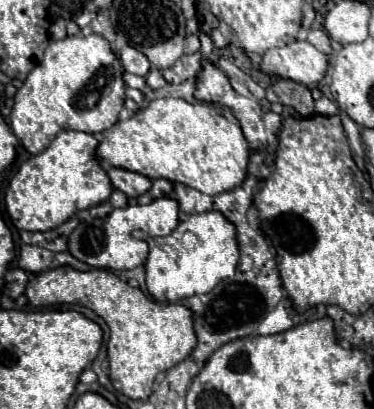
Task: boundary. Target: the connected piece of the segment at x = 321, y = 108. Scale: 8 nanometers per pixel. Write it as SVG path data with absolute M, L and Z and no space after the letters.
M319 98L317 102L315 102L315 112L317 114L323 114L323 116L333 116L333 114L337 114L339 112L339 108L337 108L337 104L335 102L331 102L329 98Z

